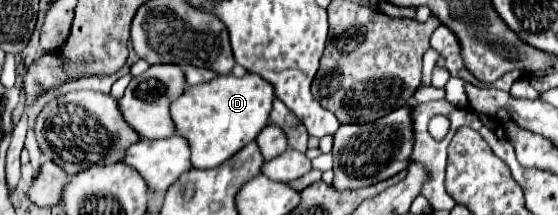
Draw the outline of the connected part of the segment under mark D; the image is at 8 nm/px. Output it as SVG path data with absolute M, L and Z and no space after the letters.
M247 73L245 77L219 75L209 83L189 87L177 101L171 103L171 117L177 125L177 133L189 139L193 167L217 167L255 141L269 125L273 99L275 87L255 73Z

